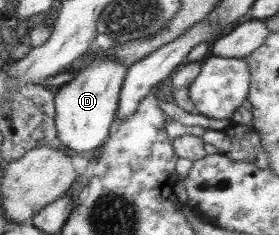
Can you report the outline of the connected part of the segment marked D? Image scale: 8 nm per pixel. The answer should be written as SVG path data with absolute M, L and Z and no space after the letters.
M94 57L74 74L72 80L54 89L56 142L78 153L102 145L102 139L109 135L109 129L114 123L126 66L108 57Z

